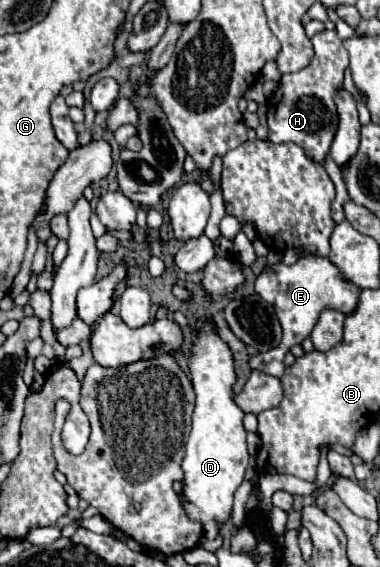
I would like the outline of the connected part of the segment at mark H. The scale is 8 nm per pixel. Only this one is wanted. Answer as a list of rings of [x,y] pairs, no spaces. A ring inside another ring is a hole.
[[[324,30],[311,38],[314,60],[294,74],[284,74],[272,98],[268,98],[268,140],[274,144],[294,142],[304,148],[306,156],[324,164],[338,126],[338,110],[334,104],[336,90],[342,88],[344,70],[348,68],[348,52],[336,30]]]

